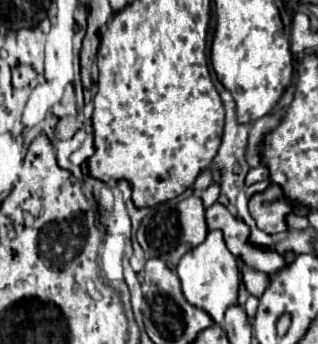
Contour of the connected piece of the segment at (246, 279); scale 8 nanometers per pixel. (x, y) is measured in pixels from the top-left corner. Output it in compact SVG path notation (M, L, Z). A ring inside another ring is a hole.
M245 267L245 271L241 271L241 281L243 281L245 289L255 297L261 297L269 285L269 277L265 273L249 269L249 267Z

